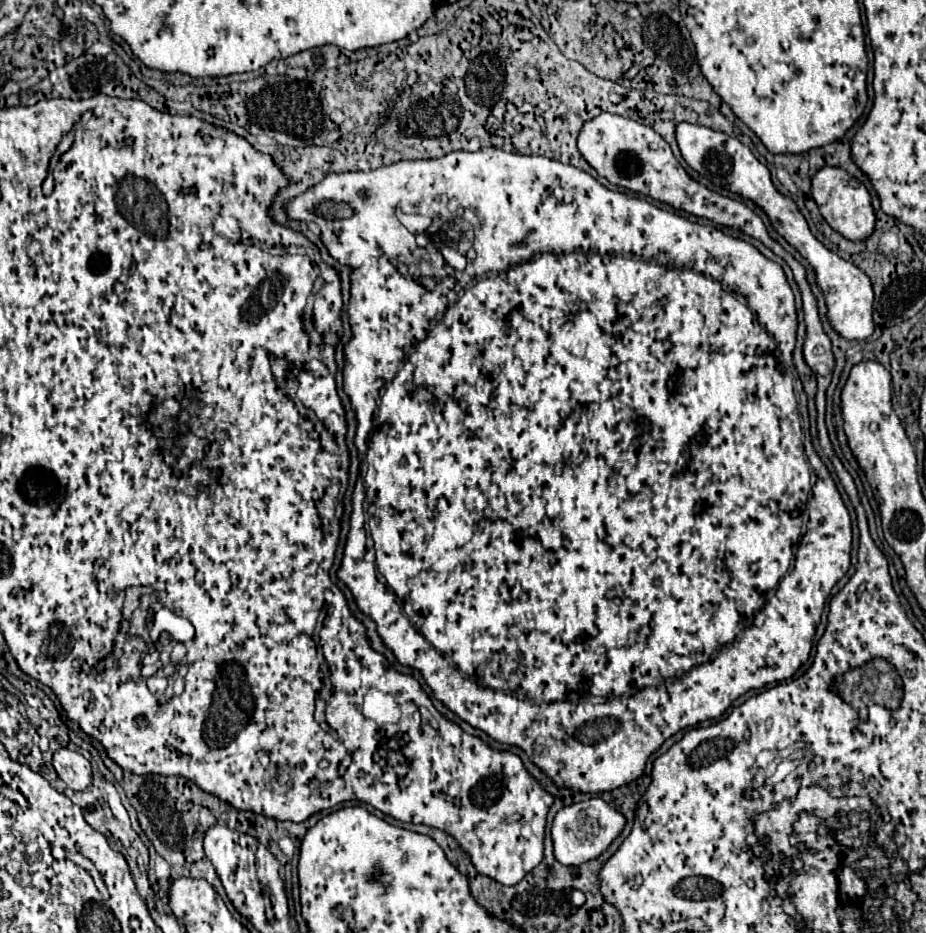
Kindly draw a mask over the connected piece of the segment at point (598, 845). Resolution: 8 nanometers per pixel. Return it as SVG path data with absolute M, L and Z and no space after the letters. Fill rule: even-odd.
M590 798L586 802L564 806L562 810L558 810L550 828L552 842L554 842L554 856L564 866L578 866L582 862L598 858L610 846L610 842L622 832L624 824L626 824L624 816L614 806L610 806L600 798ZM574 824L576 824L576 830L574 830Z

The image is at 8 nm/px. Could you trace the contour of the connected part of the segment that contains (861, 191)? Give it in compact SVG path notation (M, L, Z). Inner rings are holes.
M836 166L820 168L816 172L816 176L812 178L812 198L816 200L824 220L836 232L840 232L844 238L866 240L874 232L876 214L874 214L874 208L872 208L870 194L868 194L866 186L860 180L856 180L854 176L850 176L844 168L836 168Z

